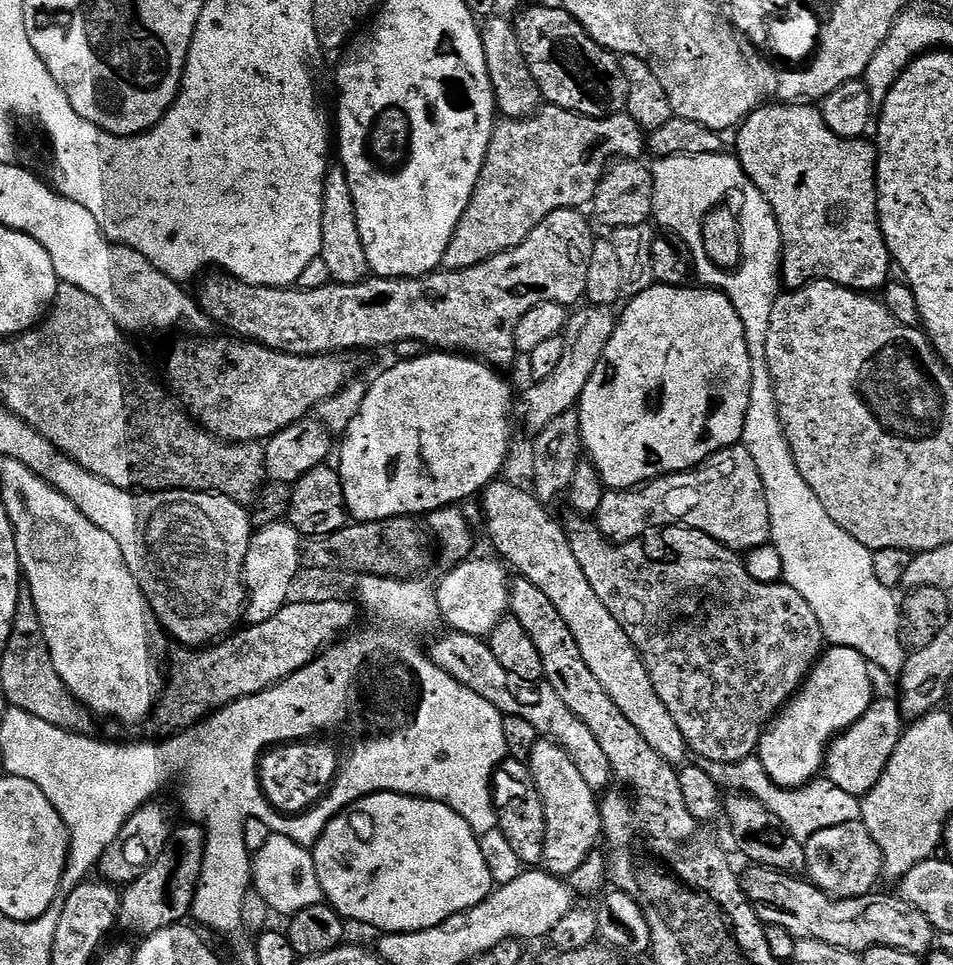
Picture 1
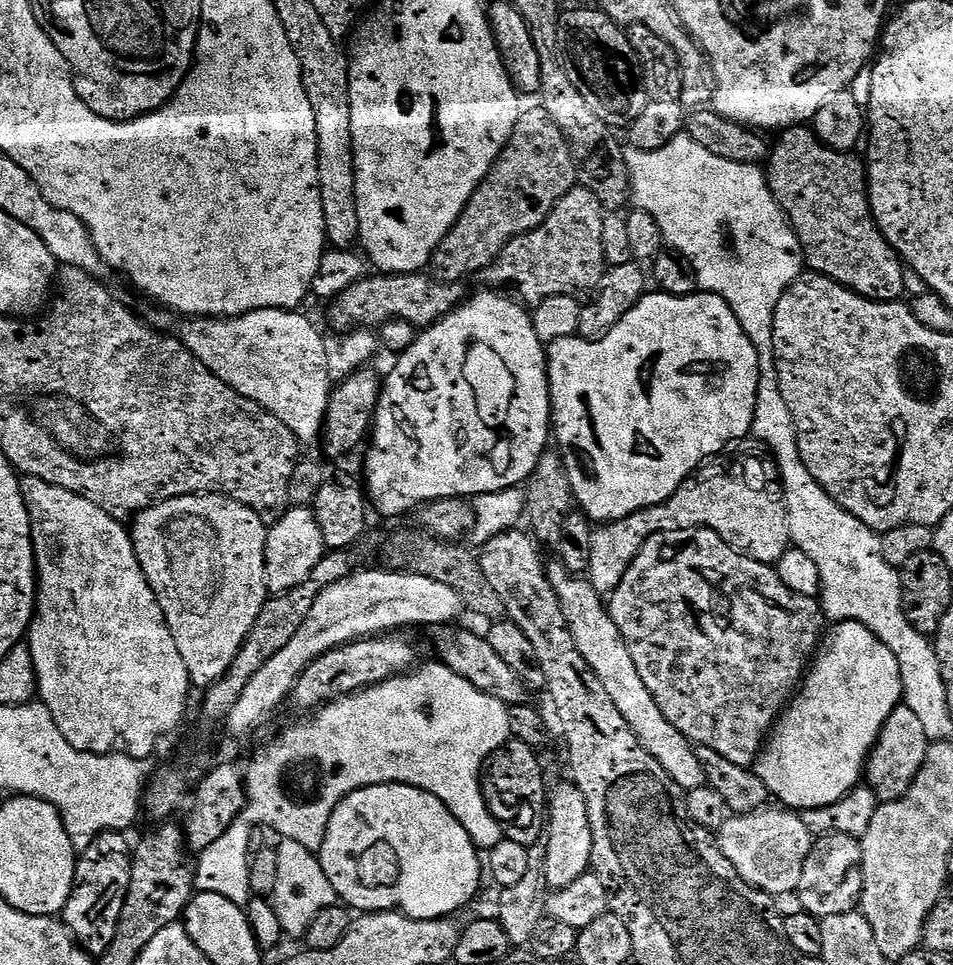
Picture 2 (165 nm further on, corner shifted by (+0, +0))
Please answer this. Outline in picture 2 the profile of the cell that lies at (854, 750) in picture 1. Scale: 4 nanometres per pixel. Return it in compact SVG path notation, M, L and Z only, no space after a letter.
M900 703L890 714L890 718L884 723L880 736L868 756L866 765L866 784L877 796L880 804L889 804L906 794L922 770L922 764L926 762L926 754L930 741L926 738L926 729L910 706Z

